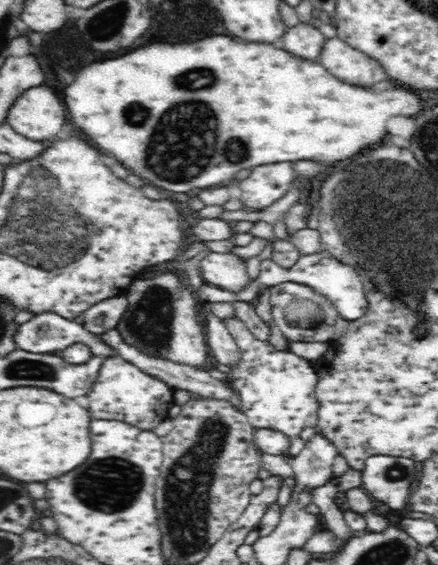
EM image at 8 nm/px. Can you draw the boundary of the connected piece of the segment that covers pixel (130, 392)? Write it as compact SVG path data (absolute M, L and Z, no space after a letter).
M120 356L106 357L96 381L87 394L92 419L118 420L150 431L168 417L175 389L162 378L156 378L125 361Z

